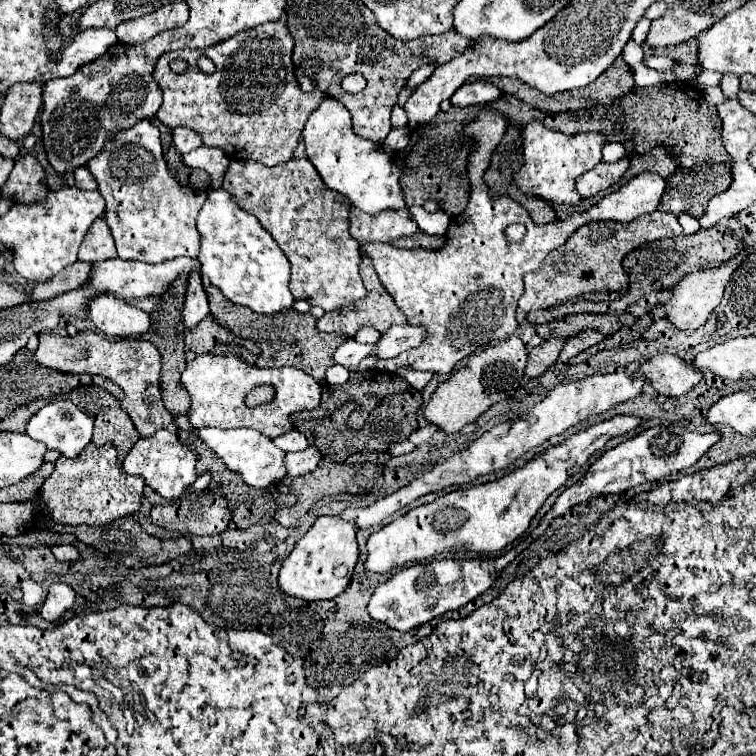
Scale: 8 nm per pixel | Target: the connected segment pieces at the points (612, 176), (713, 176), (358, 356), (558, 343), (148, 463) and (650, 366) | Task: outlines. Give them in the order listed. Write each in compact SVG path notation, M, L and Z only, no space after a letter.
M622 158L620 162L614 162L614 164L600 162L592 170L578 176L576 190L580 192L582 198L592 198L600 190L606 190L608 186L616 184L622 178L622 174L626 172L626 168L628 168L628 158Z
M708 162L708 164L696 164L692 168L678 168L666 182L664 196L658 204L658 210L672 212L674 216L690 214L694 218L700 218L706 212L708 202L714 198L714 194L724 192L732 182L732 172L728 162Z
M348 338L346 342L342 342L338 348L336 348L336 352L334 352L334 362L336 364L342 364L342 366L346 366L346 368L356 368L358 366L358 362L366 356L366 354L370 354L372 352L372 346L364 346L364 344L358 344L356 340L352 340L352 338Z
M552 338L552 340L546 340L542 342L540 346L532 348L530 354L528 354L528 364L526 364L526 370L524 374L532 380L532 378L538 378L542 372L546 372L558 358L560 350L564 346L564 340L560 338Z
M158 430L156 434L148 436L148 438L140 438L132 450L126 454L124 462L124 472L126 474L138 474L146 480L146 484L150 488L154 488L160 496L164 498L180 498L184 488L190 486L198 476L196 476L196 452L192 452L190 448L182 446L178 442L178 436L168 432L168 430Z
M660 354L650 358L638 368L636 374L646 378L658 394L674 398L686 394L702 380L700 370L694 370L688 362L672 354Z

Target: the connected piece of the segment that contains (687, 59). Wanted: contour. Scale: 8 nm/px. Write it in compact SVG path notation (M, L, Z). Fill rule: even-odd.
M698 38L686 40L682 44L670 46L670 48L656 48L656 54L670 56L672 60L680 64L698 64Z

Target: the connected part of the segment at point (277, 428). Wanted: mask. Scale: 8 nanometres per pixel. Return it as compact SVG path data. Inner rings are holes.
M202 354L202 356L198 356L198 358L194 358L192 362L186 364L186 370L182 372L180 380L182 380L182 384L188 390L190 400L192 400L190 414L188 414L188 420L190 420L192 426L196 426L196 428L214 426L214 428L222 428L222 430L252 428L252 430L262 432L268 438L276 438L284 432L290 432L292 424L290 424L288 416L292 412L298 412L298 410L310 410L310 404L318 404L320 402L320 388L322 388L320 382L316 382L312 376L308 376L306 372L300 372L296 368L286 366L286 368L276 368L276 370L262 370L258 366L244 364L242 360L238 360L232 354ZM260 384L272 384L274 390L276 390L276 396L270 404L248 408L246 406L246 396L254 390L254 386L260 386Z

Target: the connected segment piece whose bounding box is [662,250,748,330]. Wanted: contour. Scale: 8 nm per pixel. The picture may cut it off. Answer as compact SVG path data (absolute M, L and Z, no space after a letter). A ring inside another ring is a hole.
M748 250L742 252L742 254L738 254L736 258L732 258L732 260L724 262L724 264L720 264L718 268L700 270L700 272L696 272L696 274L684 276L684 280L680 280L680 282L674 286L672 298L670 298L666 304L662 304L664 316L668 316L668 318L672 320L672 324L674 324L676 328L680 328L680 330L696 330L698 326L702 326L702 324L710 318L712 310L720 304L724 286L726 286L730 274L736 270L736 266L742 262L744 254L748 254Z

